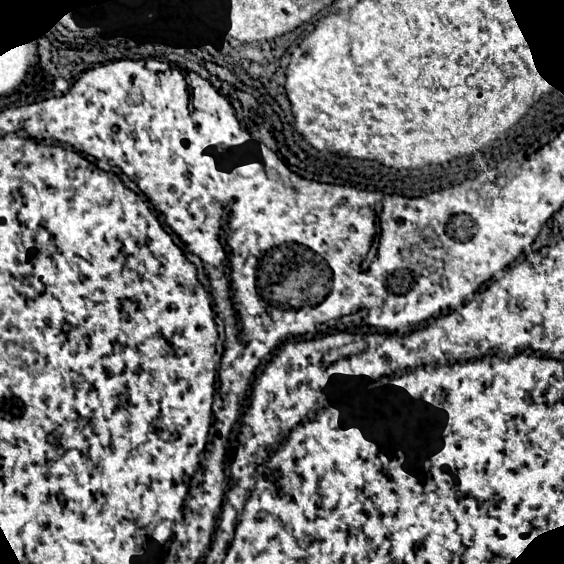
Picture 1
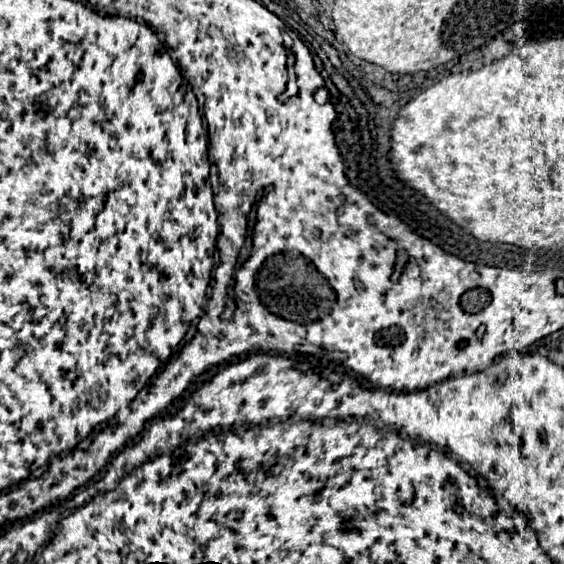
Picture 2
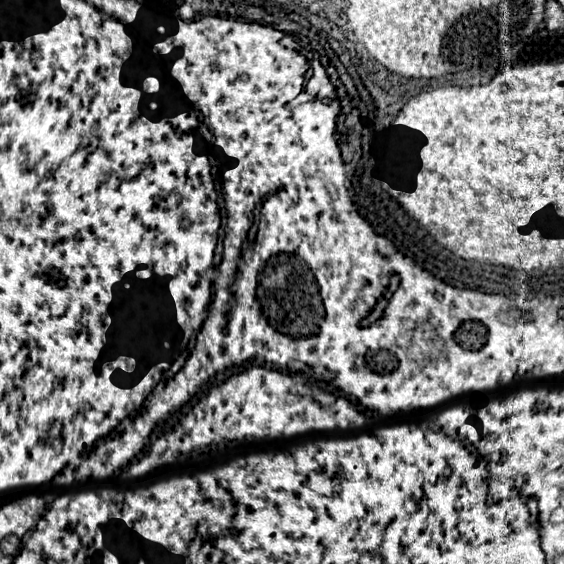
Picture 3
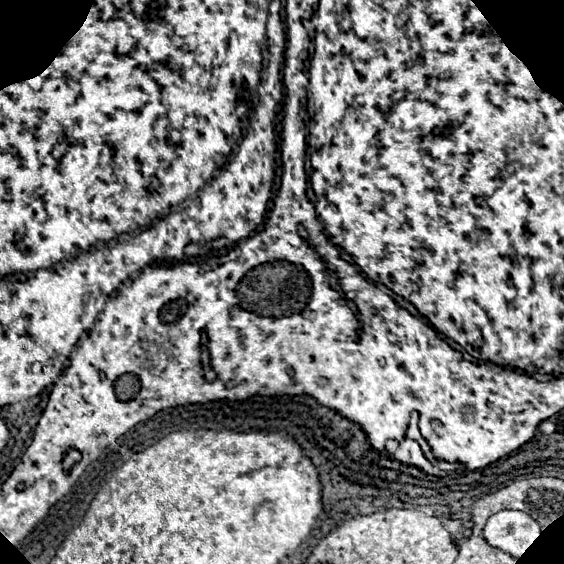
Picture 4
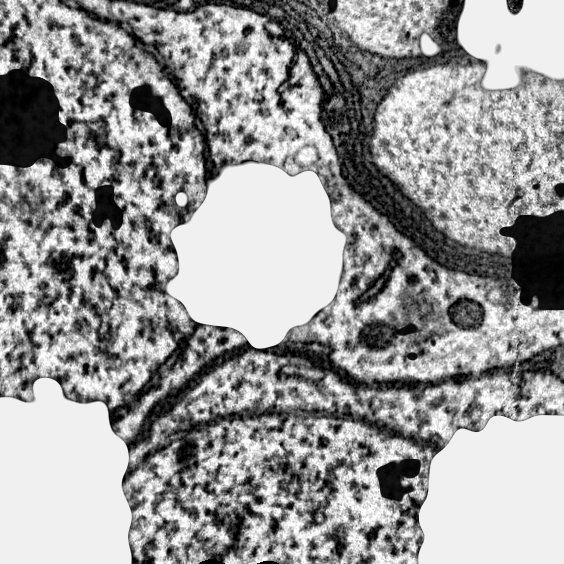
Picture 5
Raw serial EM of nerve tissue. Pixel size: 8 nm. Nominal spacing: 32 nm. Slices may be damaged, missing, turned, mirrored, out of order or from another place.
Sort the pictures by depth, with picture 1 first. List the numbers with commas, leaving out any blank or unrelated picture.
1, 5, 3, 4, 2

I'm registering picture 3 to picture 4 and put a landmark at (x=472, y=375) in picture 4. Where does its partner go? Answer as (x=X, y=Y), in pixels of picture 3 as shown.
(x=210, y=100)

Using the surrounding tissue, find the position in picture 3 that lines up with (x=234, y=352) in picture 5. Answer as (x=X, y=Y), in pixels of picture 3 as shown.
(x=235, y=364)

